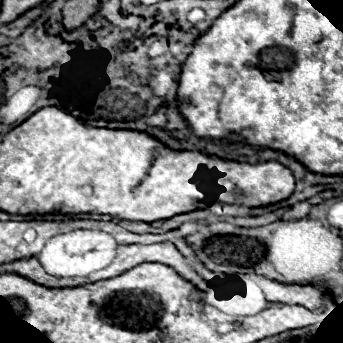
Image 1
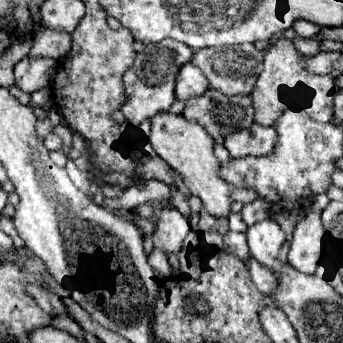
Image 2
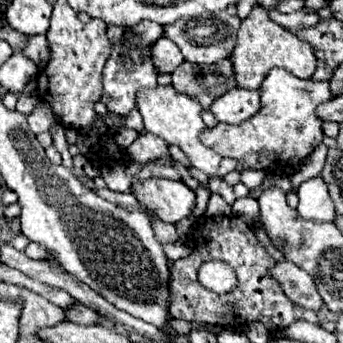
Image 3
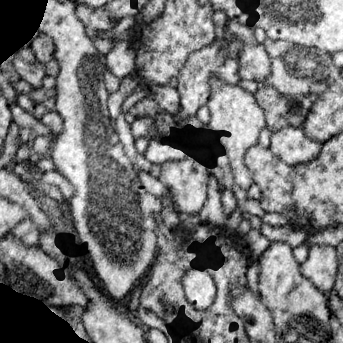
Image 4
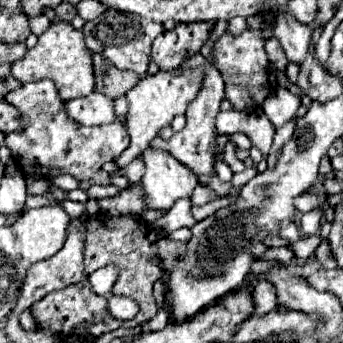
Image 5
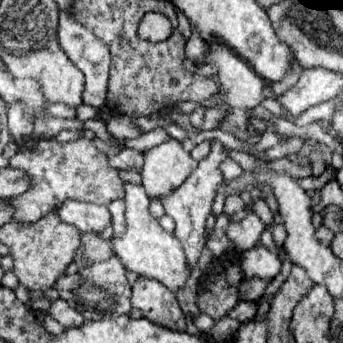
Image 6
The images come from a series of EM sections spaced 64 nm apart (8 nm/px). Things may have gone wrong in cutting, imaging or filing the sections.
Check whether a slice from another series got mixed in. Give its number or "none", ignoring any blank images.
1

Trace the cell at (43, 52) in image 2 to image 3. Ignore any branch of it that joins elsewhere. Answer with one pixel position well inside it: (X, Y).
(37, 48)

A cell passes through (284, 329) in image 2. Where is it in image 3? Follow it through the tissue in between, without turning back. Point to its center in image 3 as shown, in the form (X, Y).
(299, 286)

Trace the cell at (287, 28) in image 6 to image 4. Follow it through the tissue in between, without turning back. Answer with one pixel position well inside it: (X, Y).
(35, 279)

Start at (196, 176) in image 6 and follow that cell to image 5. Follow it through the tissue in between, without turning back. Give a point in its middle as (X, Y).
(194, 145)

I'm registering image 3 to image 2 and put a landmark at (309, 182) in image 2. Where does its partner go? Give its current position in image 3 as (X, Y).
(305, 136)

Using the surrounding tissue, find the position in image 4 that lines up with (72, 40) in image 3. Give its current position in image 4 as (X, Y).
(183, 9)

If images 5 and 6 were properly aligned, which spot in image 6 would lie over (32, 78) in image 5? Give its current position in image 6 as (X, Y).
(15, 231)

